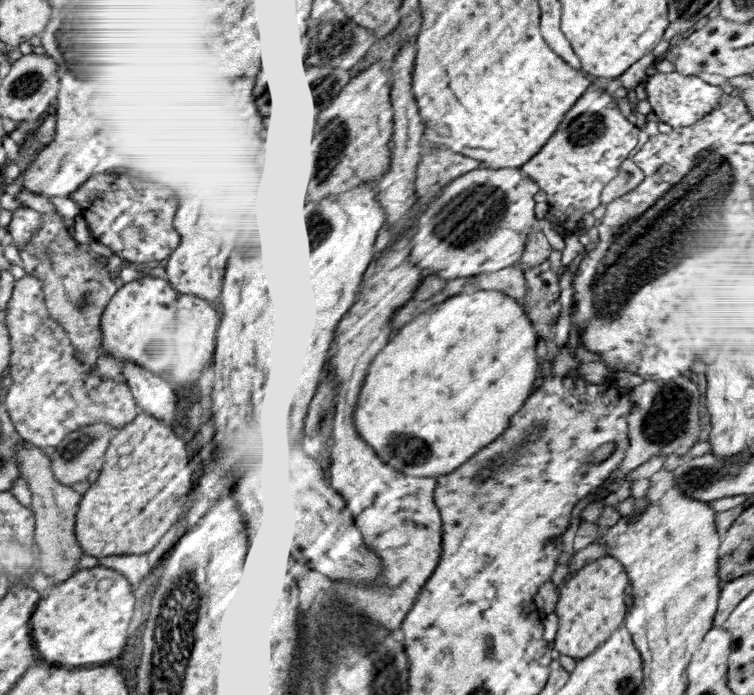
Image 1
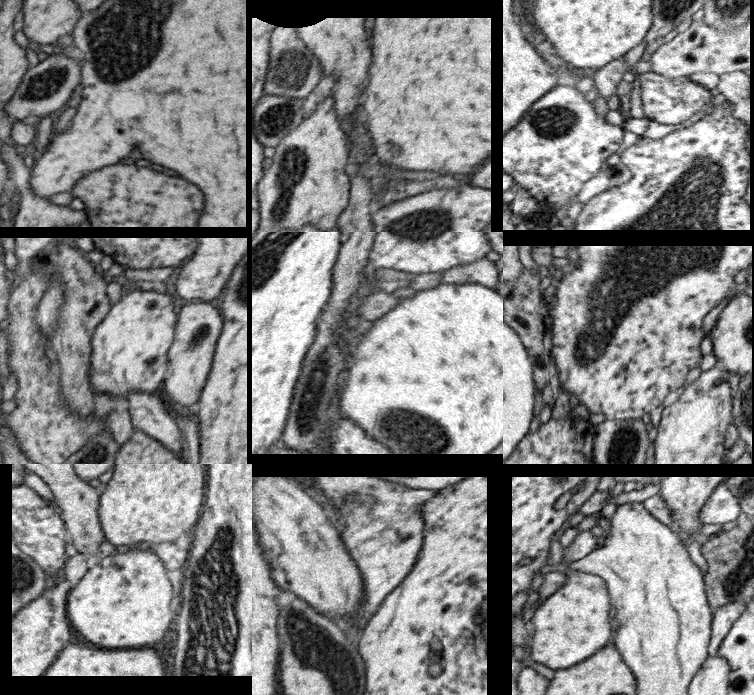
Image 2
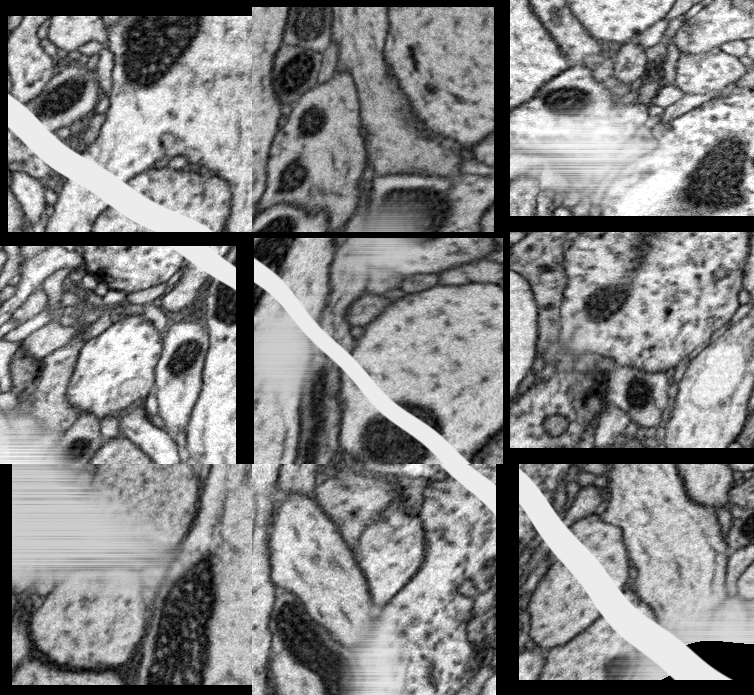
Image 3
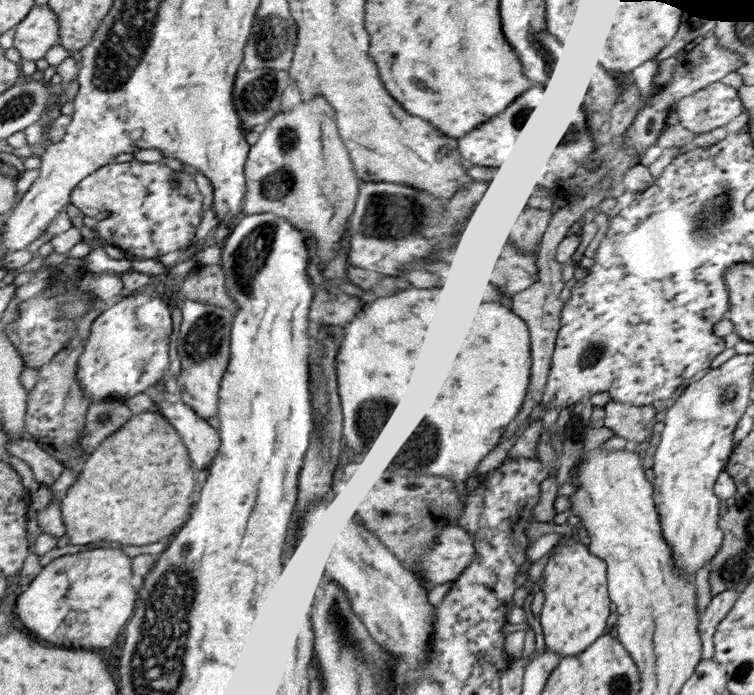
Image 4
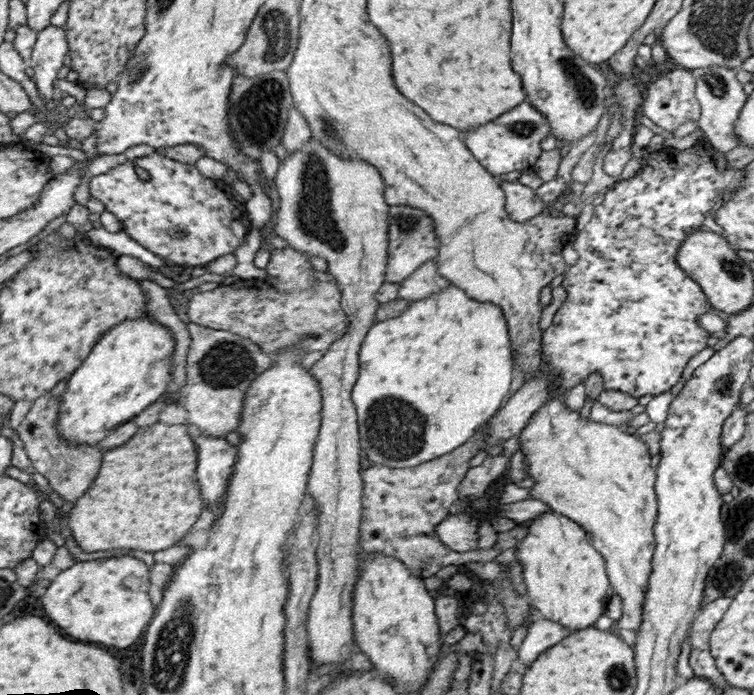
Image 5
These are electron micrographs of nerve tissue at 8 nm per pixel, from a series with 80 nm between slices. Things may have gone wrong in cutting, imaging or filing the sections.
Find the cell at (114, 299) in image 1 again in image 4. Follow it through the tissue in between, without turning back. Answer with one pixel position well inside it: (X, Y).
(126, 351)

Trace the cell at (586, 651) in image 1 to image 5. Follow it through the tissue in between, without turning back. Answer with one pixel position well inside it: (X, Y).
(566, 582)

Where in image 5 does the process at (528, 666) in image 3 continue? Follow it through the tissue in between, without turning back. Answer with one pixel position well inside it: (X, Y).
(543, 633)

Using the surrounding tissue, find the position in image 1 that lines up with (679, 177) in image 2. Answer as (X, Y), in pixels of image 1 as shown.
(685, 176)

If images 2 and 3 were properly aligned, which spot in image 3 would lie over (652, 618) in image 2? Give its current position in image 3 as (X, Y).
(671, 558)

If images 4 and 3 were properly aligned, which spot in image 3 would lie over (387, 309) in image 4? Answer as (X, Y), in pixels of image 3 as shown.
(402, 306)

